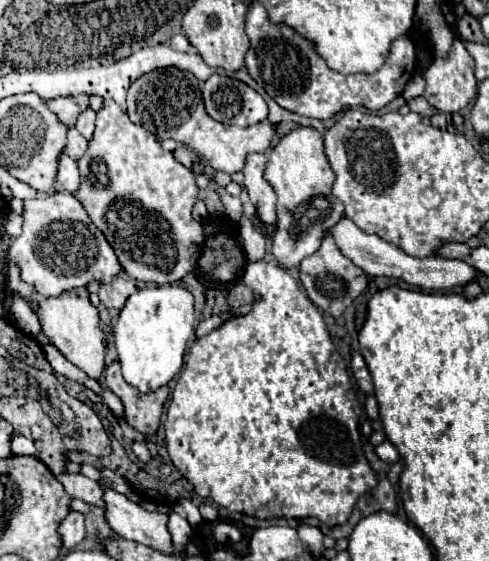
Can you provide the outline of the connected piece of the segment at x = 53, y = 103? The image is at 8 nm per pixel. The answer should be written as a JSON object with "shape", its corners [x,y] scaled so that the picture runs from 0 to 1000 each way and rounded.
{"shape":[[[147,171],[147,175],[115,175],[94,182],[98,193],[131,217],[135,225],[151,225],[160,200],[172,200],[180,193],[180,171]]]}

